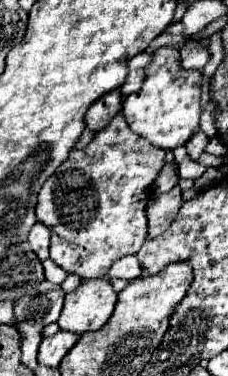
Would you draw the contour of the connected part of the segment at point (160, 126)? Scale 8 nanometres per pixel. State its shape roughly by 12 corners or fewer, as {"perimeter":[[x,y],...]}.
{"perimeter":[[158,48],[122,116],[156,148],[200,130],[202,74]]}

